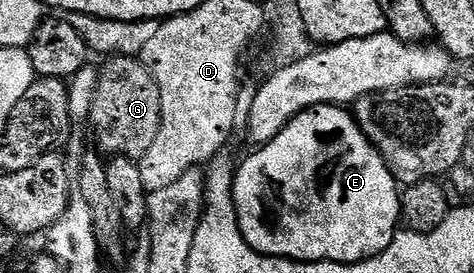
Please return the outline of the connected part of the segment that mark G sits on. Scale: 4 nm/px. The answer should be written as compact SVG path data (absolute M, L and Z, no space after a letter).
M116 55L103 63L106 64L101 64L98 72L98 84L88 120L89 126L94 126L97 150L106 157L141 161L156 142L156 133L160 133L160 89L141 58Z

